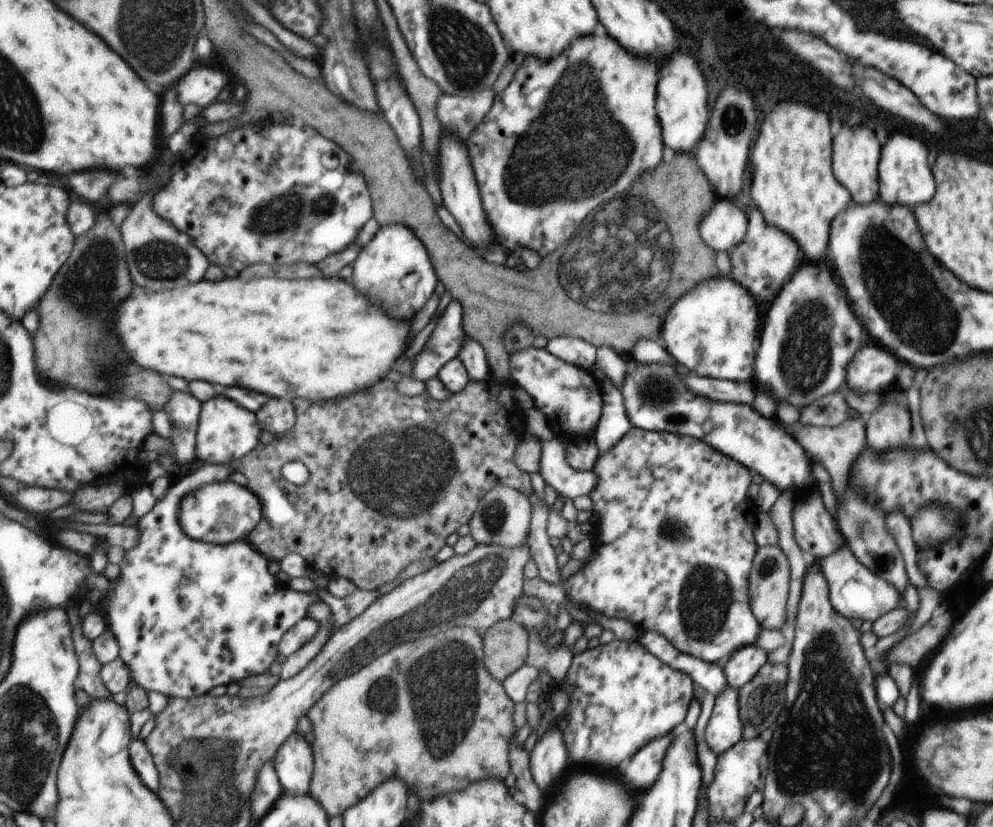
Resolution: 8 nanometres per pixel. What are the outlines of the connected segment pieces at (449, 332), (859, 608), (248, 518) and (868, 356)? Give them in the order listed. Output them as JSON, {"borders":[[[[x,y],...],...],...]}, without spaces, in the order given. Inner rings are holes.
{"borders":[[[[451,300],[437,322],[437,328],[429,336],[425,350],[415,356],[411,378],[425,382],[435,377],[443,363],[457,357],[465,341],[466,336],[461,330],[461,306],[457,300]]],[[[843,544],[839,550],[835,550],[835,554],[819,560],[817,564],[823,564],[823,572],[827,572],[827,584],[831,584],[830,604],[847,619],[859,618],[863,621],[874,621],[890,610],[902,606],[902,596],[894,586],[875,576],[870,570],[865,570],[863,565],[853,558],[847,544]]],[[[231,479],[199,488],[181,502],[181,526],[195,540],[213,544],[229,544],[246,539],[263,520],[262,501],[249,488]]],[[[863,344],[859,352],[855,352],[855,356],[851,358],[851,364],[847,366],[847,386],[857,392],[883,392],[889,384],[896,384],[898,363],[886,348],[879,348],[875,344]]]]}

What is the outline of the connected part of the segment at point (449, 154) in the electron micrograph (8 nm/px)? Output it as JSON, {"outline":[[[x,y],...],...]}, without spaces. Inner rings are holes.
{"outline":[[[453,133],[450,135],[441,135],[439,138],[439,146],[437,146],[437,186],[443,206],[457,220],[461,232],[465,234],[467,240],[471,240],[477,248],[487,248],[493,242],[493,234],[491,228],[485,222],[481,204],[479,204],[479,192],[475,186],[474,170],[468,153],[467,144],[458,139]]]}

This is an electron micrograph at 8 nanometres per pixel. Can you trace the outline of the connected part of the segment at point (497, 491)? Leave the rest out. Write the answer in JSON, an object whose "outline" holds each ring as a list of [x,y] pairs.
{"outline":[[[507,485],[492,486],[478,503],[473,518],[468,523],[469,534],[475,544],[503,545],[506,547],[518,547],[527,540],[529,530],[529,518],[532,512],[529,510],[529,500],[522,492]]]}

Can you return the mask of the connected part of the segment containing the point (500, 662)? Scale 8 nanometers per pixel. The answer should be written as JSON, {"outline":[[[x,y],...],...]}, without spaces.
{"outline":[[[513,618],[489,627],[483,634],[483,662],[499,682],[523,666],[527,654],[527,632]]]}

